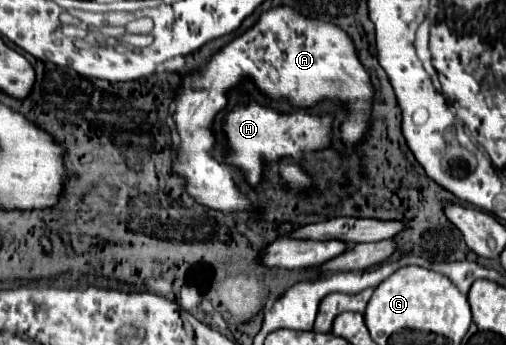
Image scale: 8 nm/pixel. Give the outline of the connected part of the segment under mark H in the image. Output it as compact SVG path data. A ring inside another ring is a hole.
M248 101L244 105L236 105L226 115L224 131L228 135L230 157L228 163L242 167L248 173L250 185L256 185L262 175L262 161L272 161L278 157L298 155L302 151L314 151L328 145L332 117L316 117L312 113L292 113L280 115L274 109L260 105L256 101Z

